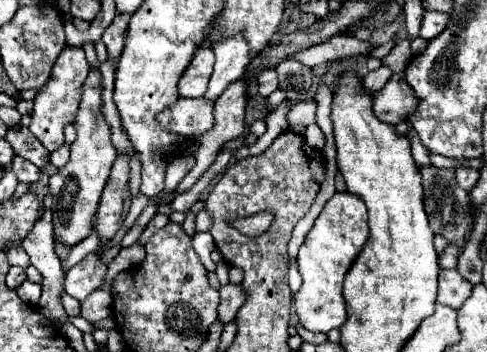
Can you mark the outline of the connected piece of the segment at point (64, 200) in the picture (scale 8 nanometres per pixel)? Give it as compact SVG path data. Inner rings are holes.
M90 70L90 76L82 88L82 102L74 122L78 138L70 146L72 152L70 162L50 178L50 194L54 200L52 206L54 240L62 242L68 248L74 248L78 242L82 242L86 236L92 234L92 224L98 210L100 194L108 182L112 162L116 160L116 150L110 144L110 128L100 112L100 94L102 94L100 72Z

